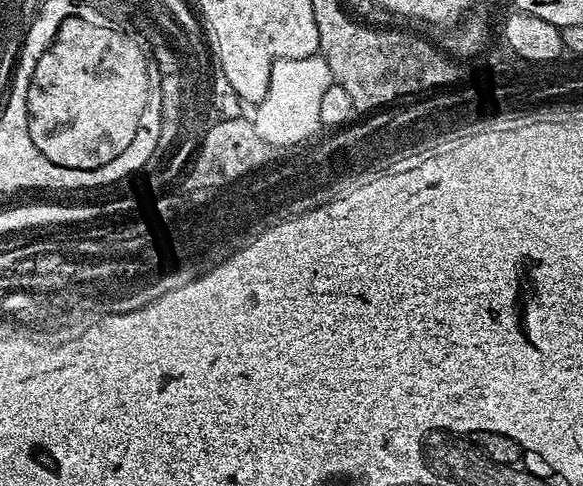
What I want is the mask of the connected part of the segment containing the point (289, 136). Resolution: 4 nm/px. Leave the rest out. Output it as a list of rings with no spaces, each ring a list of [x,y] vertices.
[[[318,54],[300,60],[282,58],[274,62],[270,87],[262,102],[257,103],[252,121],[256,132],[268,144],[277,148],[298,148],[309,143],[313,135],[322,126],[320,104],[324,101],[324,92],[332,85],[328,64]]]

